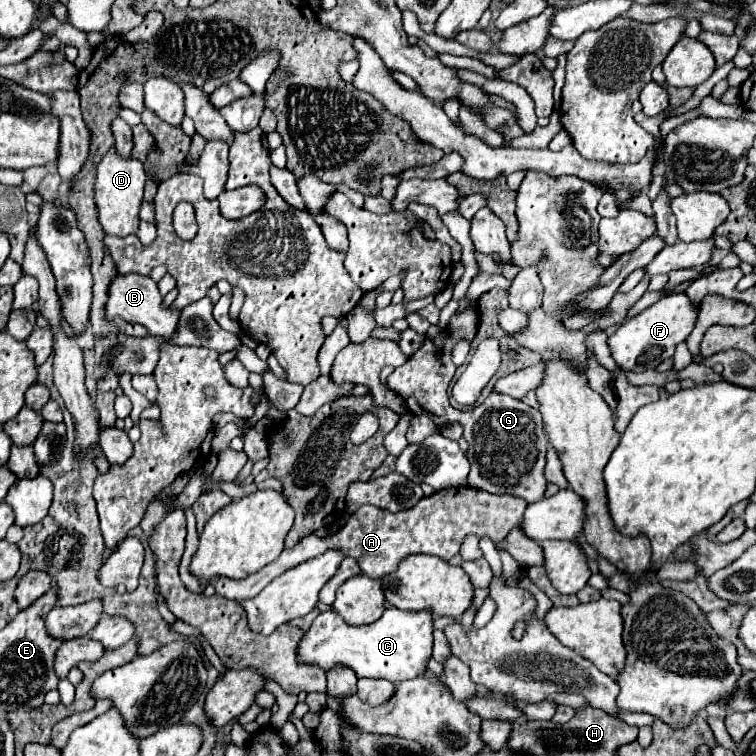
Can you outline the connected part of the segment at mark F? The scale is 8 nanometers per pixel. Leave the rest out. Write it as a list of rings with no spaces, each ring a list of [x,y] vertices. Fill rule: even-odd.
[[[671,293],[663,297],[661,301],[653,303],[645,311],[641,311],[637,317],[625,321],[613,337],[607,339],[611,357],[615,363],[627,371],[647,371],[655,369],[661,361],[673,357],[673,351],[679,343],[683,343],[689,333],[693,331],[699,317],[699,305],[695,305],[685,293]]]

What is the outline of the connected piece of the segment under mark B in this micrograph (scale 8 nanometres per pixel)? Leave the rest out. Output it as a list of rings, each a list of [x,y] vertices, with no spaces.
[[[117,273],[113,283],[107,289],[107,303],[105,303],[105,317],[111,319],[115,315],[119,315],[123,321],[129,323],[139,323],[143,327],[147,327],[147,331],[155,337],[165,337],[169,339],[175,331],[175,323],[179,317],[179,311],[173,309],[163,309],[161,307],[161,293],[157,289],[157,283],[151,277],[145,275],[137,275],[137,273],[129,273],[129,275],[121,275]]]

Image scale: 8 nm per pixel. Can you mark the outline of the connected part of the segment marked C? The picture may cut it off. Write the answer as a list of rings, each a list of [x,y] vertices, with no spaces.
[[[385,607],[383,615],[371,625],[353,627],[331,609],[319,613],[303,635],[297,653],[303,663],[317,663],[325,671],[339,663],[351,667],[357,677],[391,679],[393,683],[413,679],[427,669],[433,653],[433,613],[427,609],[403,611],[397,607]]]

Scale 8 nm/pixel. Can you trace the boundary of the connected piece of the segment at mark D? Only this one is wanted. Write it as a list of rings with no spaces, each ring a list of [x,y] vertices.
[[[109,149],[107,155],[97,165],[97,183],[95,183],[95,203],[99,209],[99,223],[105,233],[125,237],[139,231],[139,209],[143,203],[143,187],[147,175],[143,163],[137,159],[123,159]]]

